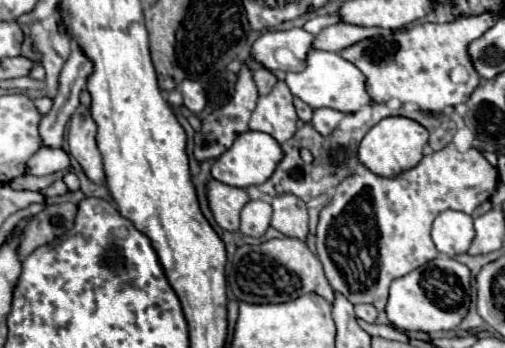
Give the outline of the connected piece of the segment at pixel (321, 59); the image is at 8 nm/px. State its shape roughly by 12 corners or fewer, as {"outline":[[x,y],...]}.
{"outline":[[313,50],[289,72],[313,110],[353,114],[373,104],[365,76],[337,52]]}

